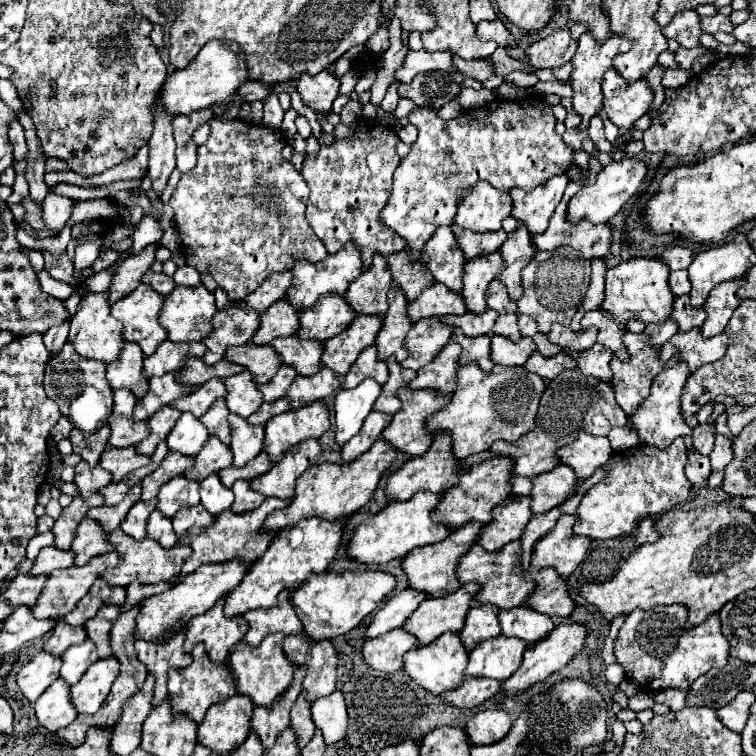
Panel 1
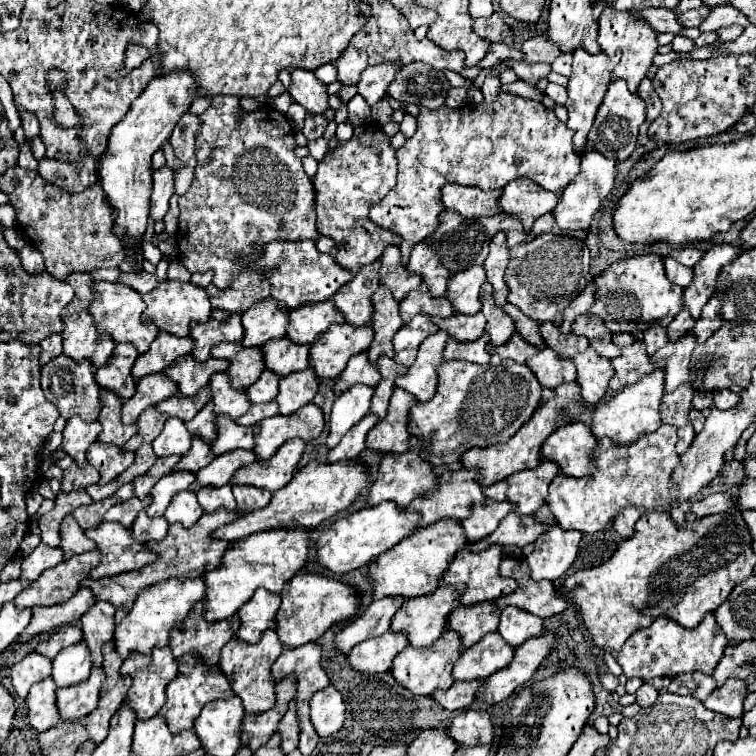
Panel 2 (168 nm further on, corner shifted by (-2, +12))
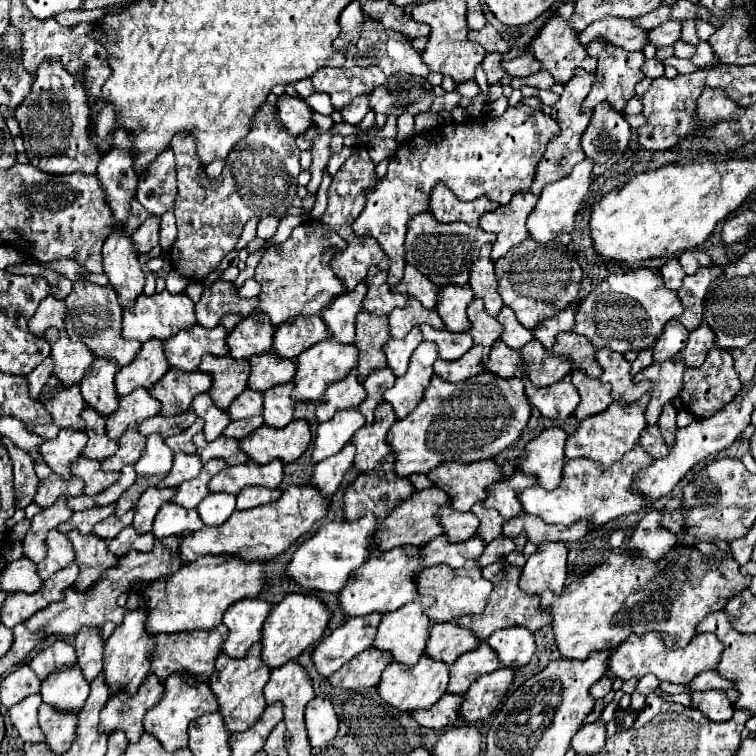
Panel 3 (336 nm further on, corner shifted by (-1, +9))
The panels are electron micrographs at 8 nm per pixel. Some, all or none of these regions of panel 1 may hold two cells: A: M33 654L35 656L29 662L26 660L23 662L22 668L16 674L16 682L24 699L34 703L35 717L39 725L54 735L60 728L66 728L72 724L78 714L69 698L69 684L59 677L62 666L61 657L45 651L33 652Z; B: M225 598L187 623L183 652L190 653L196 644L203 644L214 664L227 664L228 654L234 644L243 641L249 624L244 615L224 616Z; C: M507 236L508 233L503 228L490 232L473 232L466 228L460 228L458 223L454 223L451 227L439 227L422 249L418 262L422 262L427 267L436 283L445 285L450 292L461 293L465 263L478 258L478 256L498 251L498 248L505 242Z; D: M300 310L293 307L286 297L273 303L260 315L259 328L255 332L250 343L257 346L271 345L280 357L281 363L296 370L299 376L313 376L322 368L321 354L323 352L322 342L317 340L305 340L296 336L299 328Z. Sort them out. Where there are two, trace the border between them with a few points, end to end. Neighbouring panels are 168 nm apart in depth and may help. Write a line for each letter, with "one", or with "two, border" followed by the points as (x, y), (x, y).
A: two, border (59, 678), (46, 690), (33, 702)
B: one
C: two, border (451, 227), (450, 230), (454, 236), (456, 246), (460, 250), (465, 262)
D: two, border (295, 335), (276, 337), (270, 344)

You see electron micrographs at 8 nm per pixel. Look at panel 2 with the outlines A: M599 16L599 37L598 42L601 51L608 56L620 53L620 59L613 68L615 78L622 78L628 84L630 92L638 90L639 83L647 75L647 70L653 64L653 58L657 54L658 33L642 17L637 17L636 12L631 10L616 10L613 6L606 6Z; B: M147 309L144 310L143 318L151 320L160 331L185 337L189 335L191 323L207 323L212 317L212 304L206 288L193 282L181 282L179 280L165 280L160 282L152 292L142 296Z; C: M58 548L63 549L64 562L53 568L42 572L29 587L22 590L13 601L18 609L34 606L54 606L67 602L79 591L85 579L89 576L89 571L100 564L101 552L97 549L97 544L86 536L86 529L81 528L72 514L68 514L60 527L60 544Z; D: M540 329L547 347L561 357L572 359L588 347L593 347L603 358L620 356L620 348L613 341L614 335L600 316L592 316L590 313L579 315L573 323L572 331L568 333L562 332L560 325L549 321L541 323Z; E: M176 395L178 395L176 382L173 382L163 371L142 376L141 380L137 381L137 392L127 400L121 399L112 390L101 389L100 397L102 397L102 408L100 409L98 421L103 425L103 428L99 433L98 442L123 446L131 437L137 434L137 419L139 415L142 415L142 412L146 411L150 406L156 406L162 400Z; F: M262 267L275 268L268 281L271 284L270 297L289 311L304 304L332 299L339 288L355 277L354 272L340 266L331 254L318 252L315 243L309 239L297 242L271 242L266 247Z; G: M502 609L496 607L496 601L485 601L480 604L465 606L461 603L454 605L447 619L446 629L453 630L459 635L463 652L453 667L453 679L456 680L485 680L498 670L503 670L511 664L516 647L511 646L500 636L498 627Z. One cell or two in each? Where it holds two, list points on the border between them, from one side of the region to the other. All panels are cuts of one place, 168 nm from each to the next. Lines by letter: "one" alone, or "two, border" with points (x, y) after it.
A: one
B: one
C: two, border (96, 549), (83, 551), (64, 559)
D: two, border (572, 330), (577, 335), (585, 336), (590, 346)
E: two, border (124, 400), (120, 410), (121, 420), (125, 423), (136, 423)
F: one
G: two, border (497, 631), (487, 632), (480, 639), (463, 649)

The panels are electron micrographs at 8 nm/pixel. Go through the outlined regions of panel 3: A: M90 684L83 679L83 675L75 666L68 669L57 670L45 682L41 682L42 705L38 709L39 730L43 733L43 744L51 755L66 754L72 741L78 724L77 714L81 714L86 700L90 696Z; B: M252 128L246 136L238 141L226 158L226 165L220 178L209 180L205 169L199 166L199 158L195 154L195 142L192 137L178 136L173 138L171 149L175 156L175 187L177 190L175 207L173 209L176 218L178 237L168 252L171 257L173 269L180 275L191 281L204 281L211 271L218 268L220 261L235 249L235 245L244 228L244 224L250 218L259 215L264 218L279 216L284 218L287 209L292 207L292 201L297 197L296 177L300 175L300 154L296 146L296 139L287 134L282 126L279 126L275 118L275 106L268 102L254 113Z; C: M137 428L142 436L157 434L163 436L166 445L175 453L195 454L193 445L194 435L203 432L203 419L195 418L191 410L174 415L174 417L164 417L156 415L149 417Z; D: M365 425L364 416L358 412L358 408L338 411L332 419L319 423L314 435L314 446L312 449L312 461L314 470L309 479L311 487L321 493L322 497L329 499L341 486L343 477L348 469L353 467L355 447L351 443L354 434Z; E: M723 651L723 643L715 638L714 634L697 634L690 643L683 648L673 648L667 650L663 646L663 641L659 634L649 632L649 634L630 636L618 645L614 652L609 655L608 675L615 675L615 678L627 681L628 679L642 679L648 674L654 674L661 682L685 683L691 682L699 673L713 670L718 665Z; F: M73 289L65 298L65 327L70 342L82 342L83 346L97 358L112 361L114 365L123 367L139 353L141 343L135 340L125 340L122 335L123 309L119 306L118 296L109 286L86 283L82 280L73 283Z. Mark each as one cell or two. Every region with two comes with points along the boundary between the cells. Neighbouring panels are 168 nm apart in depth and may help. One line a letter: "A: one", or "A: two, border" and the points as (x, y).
A: two, border (42, 702), (60, 713), (76, 714)
B: one
C: two, border (196, 418), (181, 432), (164, 439)
D: two, border (350, 442), (332, 454), (314, 466)
E: one
F: one

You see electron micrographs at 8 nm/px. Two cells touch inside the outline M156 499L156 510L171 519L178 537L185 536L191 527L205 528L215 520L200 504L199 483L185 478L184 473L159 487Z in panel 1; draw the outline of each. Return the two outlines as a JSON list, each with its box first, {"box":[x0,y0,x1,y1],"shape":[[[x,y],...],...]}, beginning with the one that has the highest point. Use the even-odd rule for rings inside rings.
[{"box":[156,473,200,519],"shape":[[[181,473],[159,487],[156,499],[156,510],[173,519],[181,508],[200,504],[199,483],[185,478],[184,473]]]},{"box":[171,504,215,537],"shape":[[[202,504],[181,508],[177,515],[171,519],[173,531],[178,537],[185,536],[191,527],[205,528],[213,524],[215,517]]]}]

